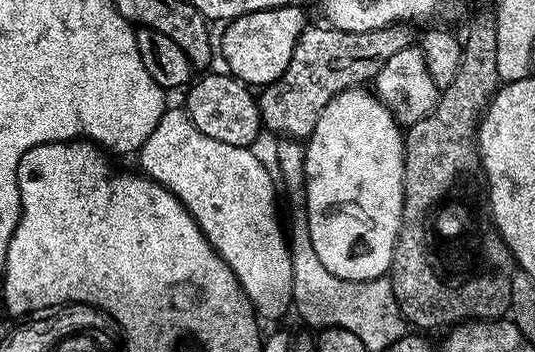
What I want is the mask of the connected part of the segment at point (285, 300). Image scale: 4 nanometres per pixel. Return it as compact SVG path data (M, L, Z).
M186 109L163 111L157 128L137 152L146 177L159 182L195 217L201 232L229 264L260 319L283 318L292 309L293 260L288 235L275 223L277 182L254 149L212 140L193 124Z

